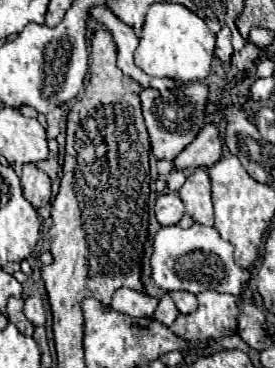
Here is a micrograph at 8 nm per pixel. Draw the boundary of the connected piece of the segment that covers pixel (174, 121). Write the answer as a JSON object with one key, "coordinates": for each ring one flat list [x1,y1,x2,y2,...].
{"coordinates":[[189,83,183,85,185,89,179,93,171,93,163,97,155,89,141,91,141,109,145,117,145,125,149,131,151,151,157,161,161,159,175,159,201,131,205,125,205,105,209,101,209,91,203,83]]}

